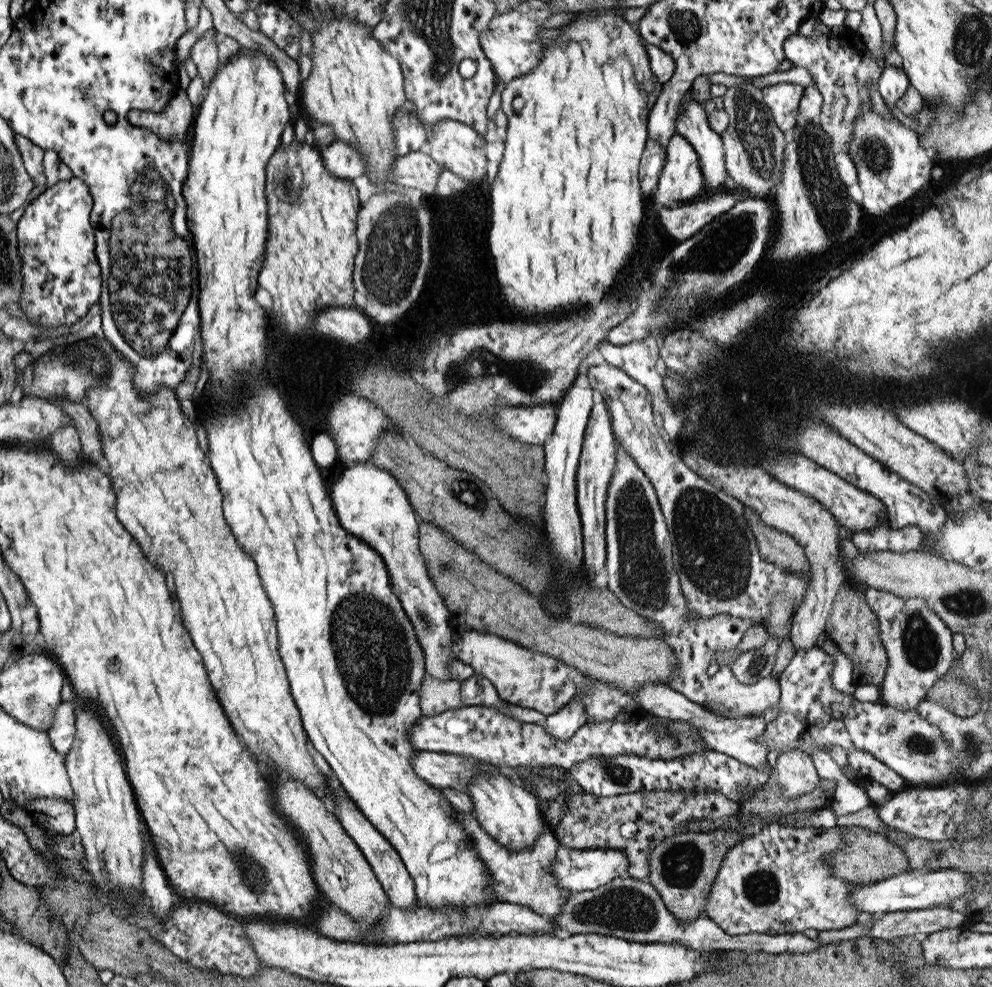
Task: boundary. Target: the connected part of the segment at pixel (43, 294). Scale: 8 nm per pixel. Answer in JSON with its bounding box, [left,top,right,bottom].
[17,177,101,326]

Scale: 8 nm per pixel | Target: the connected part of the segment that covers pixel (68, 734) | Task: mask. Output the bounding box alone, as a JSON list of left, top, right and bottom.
[47,701,75,756]

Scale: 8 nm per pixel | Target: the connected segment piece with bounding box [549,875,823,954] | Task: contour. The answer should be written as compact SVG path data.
M627 875L614 878L612 882L594 890L574 892L562 907L562 913L549 919L559 929L572 935L601 934L639 943L675 942L699 951L760 950L770 954L782 952L802 954L823 945L818 939L810 939L804 933L774 936L750 933L730 936L705 915L692 922L690 927L686 927L680 921L676 921L676 917L666 909L658 891L649 882Z

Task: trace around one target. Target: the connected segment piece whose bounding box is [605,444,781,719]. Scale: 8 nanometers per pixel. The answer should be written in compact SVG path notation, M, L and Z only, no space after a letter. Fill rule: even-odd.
M617 444L615 448L615 470L607 490L605 513L606 586L625 607L646 617L650 622L665 630L660 638L667 642L666 644L672 648L672 652L678 656L677 666L670 675L668 686L682 693L688 700L703 705L709 712L710 706L717 706L717 712L727 715L728 719L736 719L741 715L759 714L759 712L777 704L781 692L779 683L772 676L768 676L763 685L745 685L738 682L730 666L720 668L713 676L706 674L708 666L716 663L716 653L731 651L731 654L735 654L735 650L738 649L743 634L750 628L751 622L748 619L730 616L728 613L700 617L699 619L687 619L687 600L682 592L679 576L673 569L673 544L665 516L658 503L658 496L650 479L621 444Z

